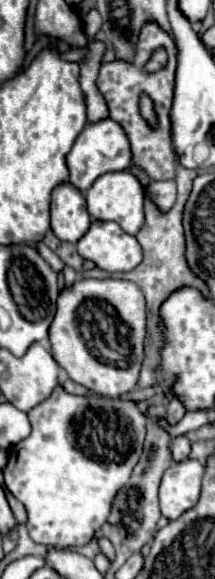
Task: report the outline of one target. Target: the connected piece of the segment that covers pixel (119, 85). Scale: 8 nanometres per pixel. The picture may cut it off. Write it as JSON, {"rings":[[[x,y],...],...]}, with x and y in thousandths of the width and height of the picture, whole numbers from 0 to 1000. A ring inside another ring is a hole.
{"rings":[[[684,40],[647,60],[647,74],[637,74],[637,98],[628,109],[488,109],[470,112],[460,133],[451,133],[451,154],[470,157],[498,185],[507,185],[507,202],[535,206],[591,230],[600,244],[609,244],[609,261],[619,261],[619,282],[665,288],[674,299],[740,313],[740,309],[805,309],[814,306],[814,292],[823,292],[823,275],[795,264],[795,212],[786,212],[786,192],[795,192],[795,174],[805,174],[805,126],[814,126],[814,112],[823,112],[823,88],[814,88],[814,74],[805,67],[730,43],[730,40]],[[730,85],[767,85],[777,88],[777,112],[721,126],[674,126],[674,109],[702,102],[712,88]],[[656,161],[684,161],[721,181],[721,195],[730,195],[730,219],[693,219],[693,212],[674,212],[656,192],[647,192],[647,171]]]}

